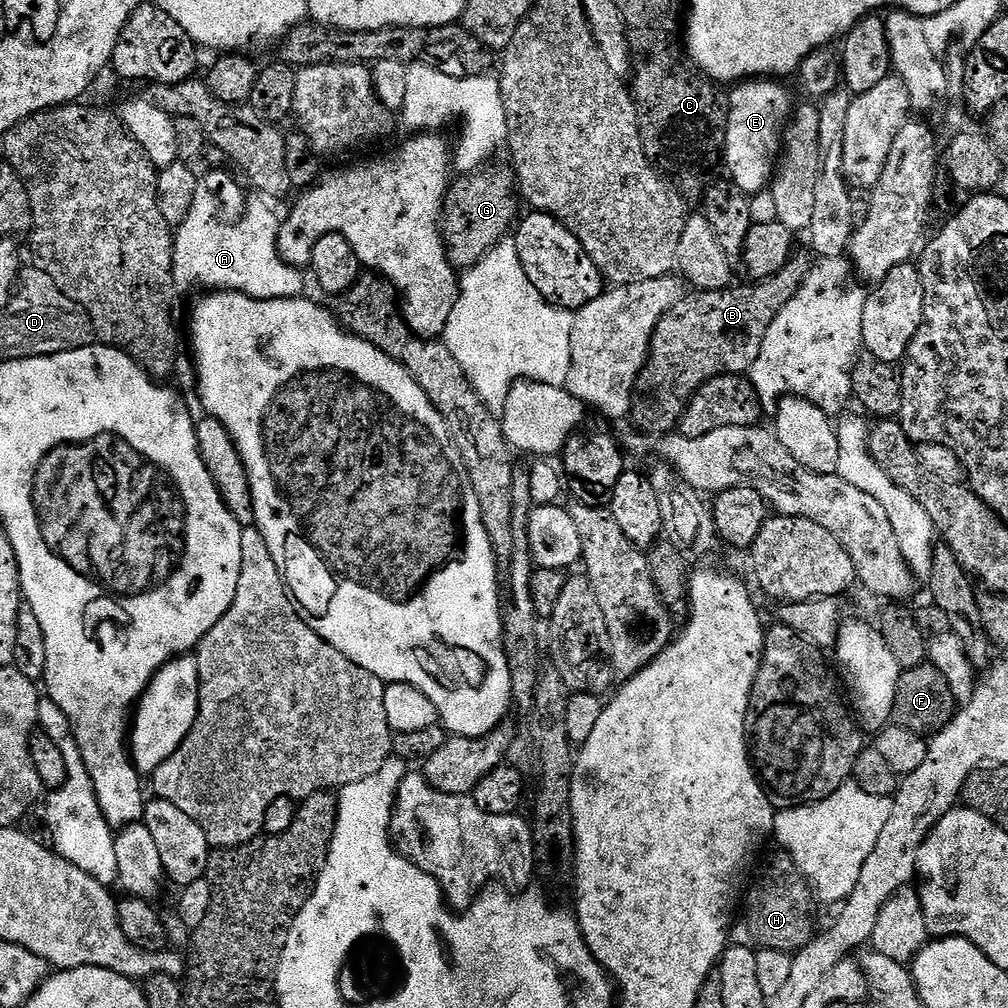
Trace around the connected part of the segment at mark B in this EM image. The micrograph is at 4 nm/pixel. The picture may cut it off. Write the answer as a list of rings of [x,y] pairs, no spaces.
[[[795,251],[786,266],[770,279],[750,282],[748,286],[735,285],[723,290],[699,291],[695,295],[697,298],[685,297],[659,320],[652,335],[649,360],[642,364],[642,369],[632,380],[635,397],[644,398],[644,404],[652,415],[644,424],[646,429],[662,435],[671,433],[679,425],[690,398],[706,381],[718,376],[749,373],[760,354],[768,328],[780,310],[794,298],[813,266],[813,257],[807,254]]]

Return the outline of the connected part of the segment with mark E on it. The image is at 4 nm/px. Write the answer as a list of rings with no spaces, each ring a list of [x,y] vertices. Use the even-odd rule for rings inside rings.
[[[749,78],[737,83],[726,100],[728,125],[722,164],[725,169],[728,167],[732,183],[749,194],[765,191],[771,185],[782,155],[784,133],[792,119],[794,103],[780,84],[783,83],[772,78]]]

